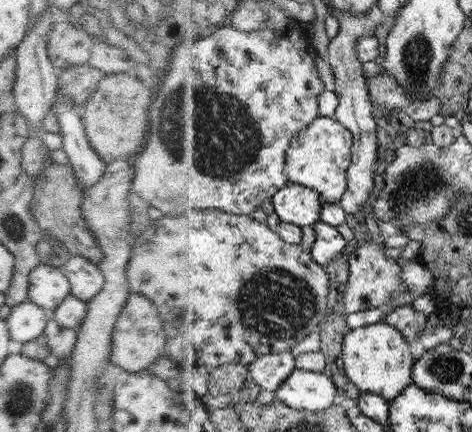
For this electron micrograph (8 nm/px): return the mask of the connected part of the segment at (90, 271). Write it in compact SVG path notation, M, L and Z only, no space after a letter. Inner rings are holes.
M72 255L62 269L68 277L70 293L87 303L100 292L105 282L99 265L82 255Z

